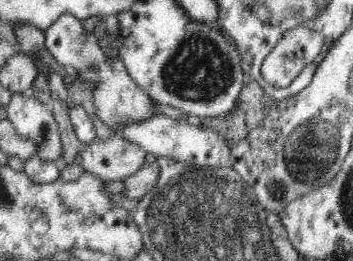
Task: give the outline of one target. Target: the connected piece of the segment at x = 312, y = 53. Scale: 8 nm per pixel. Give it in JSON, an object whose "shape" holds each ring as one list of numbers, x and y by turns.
{"shape":[[296,27,285,35,262,64,261,78,275,87,289,86,317,58,324,36,308,27]]}

